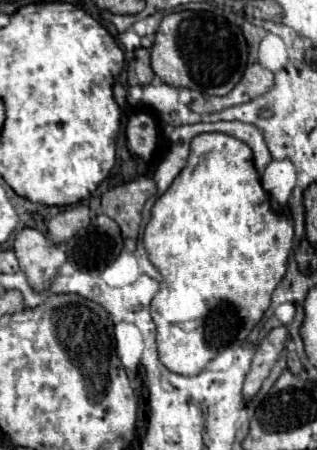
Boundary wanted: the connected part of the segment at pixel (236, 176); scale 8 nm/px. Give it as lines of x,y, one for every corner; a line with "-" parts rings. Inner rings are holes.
211,132
211,134
199,134
199,136
195,136
191,140
191,150
189,150
187,166
171,182
171,186
167,188
167,192
161,194
155,200
155,204
151,208
151,220
149,220
149,224
145,226
143,232
143,244
145,250
147,250
147,254
149,254
149,260
163,274
163,286
161,286
161,290
155,294
155,298
151,302
151,316
153,316
153,322
157,326
159,360
171,372
177,372
177,374
183,374
183,376
195,376
195,374
199,374
207,366
209,360
213,360
217,356
217,352
223,346
247,340
249,332
255,328
255,322
259,322
263,318
265,310
269,308
271,294
273,294
275,286
279,284
279,280
283,278
283,274
287,270
287,258
289,258
289,252
291,252
291,242
293,242
293,218
291,218
289,212
277,212
277,210
273,210
271,196
263,190
263,186
259,182
259,176
257,176
257,170
253,166
253,152
251,152
251,148
245,142
241,142
241,140
237,140
235,136
229,136
229,134
-
171,296
203,296
203,300
207,300
207,316
205,316
203,324
199,328
195,328
195,330
189,330
189,332
185,332
177,324
173,324
171,322

